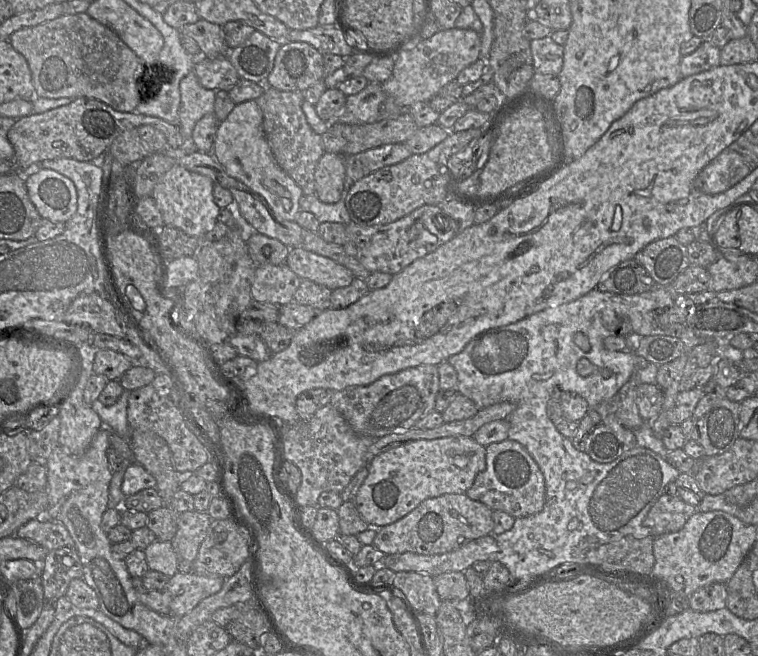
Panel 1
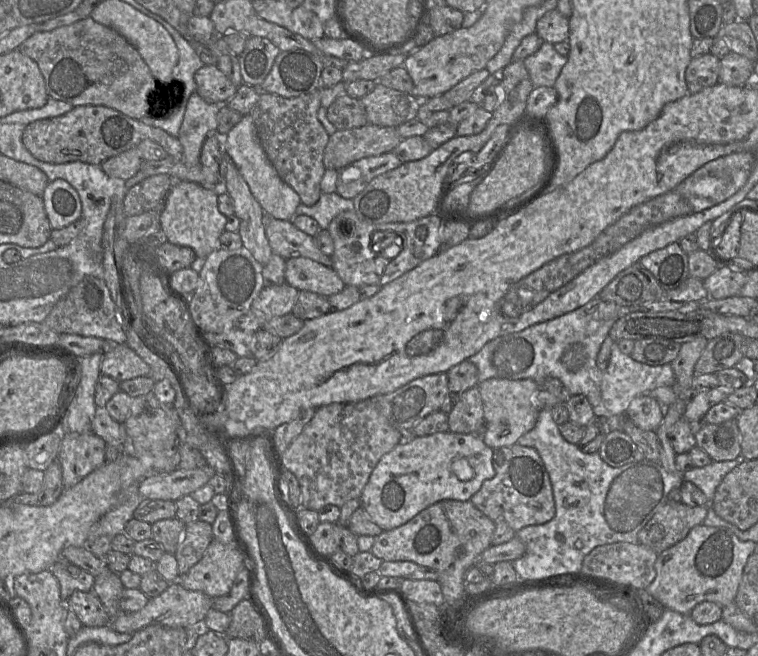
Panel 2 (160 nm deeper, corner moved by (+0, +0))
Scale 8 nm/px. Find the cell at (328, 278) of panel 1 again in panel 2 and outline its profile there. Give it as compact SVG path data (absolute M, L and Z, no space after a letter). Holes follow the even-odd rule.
M301 256L286 260L285 280L299 291L310 291L327 298L346 286L332 267Z

